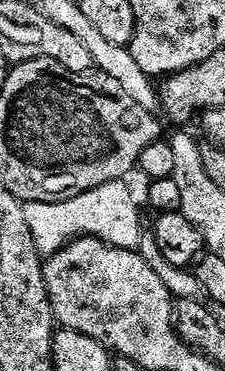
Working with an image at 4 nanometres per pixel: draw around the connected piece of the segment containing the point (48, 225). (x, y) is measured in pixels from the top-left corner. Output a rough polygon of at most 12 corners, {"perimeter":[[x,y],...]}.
{"perimeter":[[120,187],[24,203],[38,251],[85,236],[136,250],[143,228]]}

